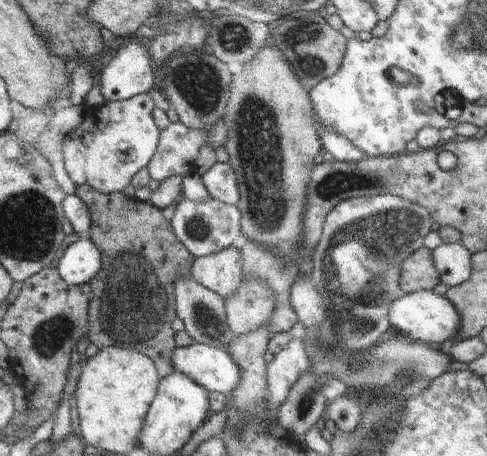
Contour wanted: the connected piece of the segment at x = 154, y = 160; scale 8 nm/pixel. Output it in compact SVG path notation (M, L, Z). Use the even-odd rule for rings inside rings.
M219 117L212 125L205 128L188 127L181 121L171 123L165 130L160 131L158 147L146 166L151 180L160 183L170 176L187 174L191 172L192 164L203 147L211 147L214 151L223 148L228 139L228 128Z

